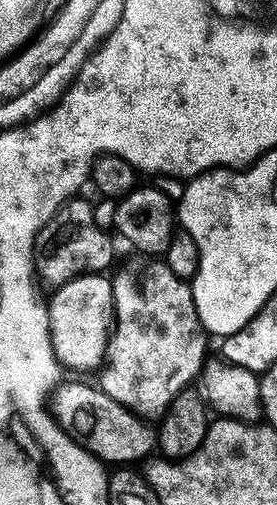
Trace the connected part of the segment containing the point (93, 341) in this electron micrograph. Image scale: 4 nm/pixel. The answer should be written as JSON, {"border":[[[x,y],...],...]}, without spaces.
{"border":[[[82,274],[79,278],[70,280],[66,284],[55,289],[56,294],[47,303],[48,327],[52,337],[52,347],[56,353],[61,367],[72,370],[99,371],[106,361],[108,352],[108,339],[114,325],[114,303],[112,301],[112,278],[99,274]]]}

